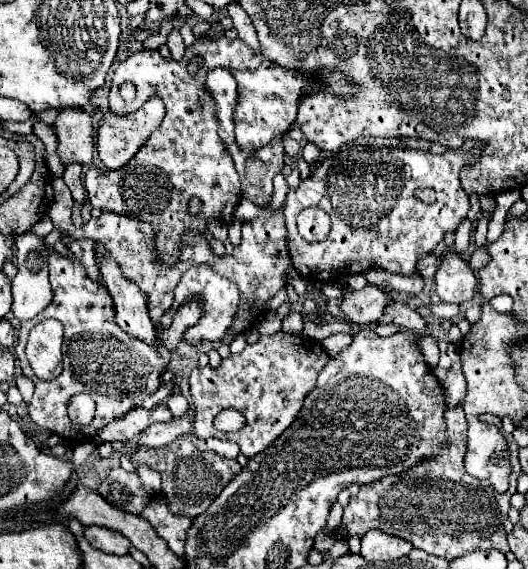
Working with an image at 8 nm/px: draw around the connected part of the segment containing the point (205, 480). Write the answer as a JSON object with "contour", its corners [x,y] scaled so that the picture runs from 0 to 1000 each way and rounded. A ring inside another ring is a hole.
{"contour":[[[358,766],[335,770],[328,780],[313,787],[278,787],[263,784],[252,798],[252,815],[278,815],[305,833],[305,858],[320,879],[320,893],[331,903],[350,903],[369,910],[373,903],[388,900],[392,889],[419,868],[419,861],[456,830],[456,815],[438,805],[419,805],[407,794],[377,794]]]}

